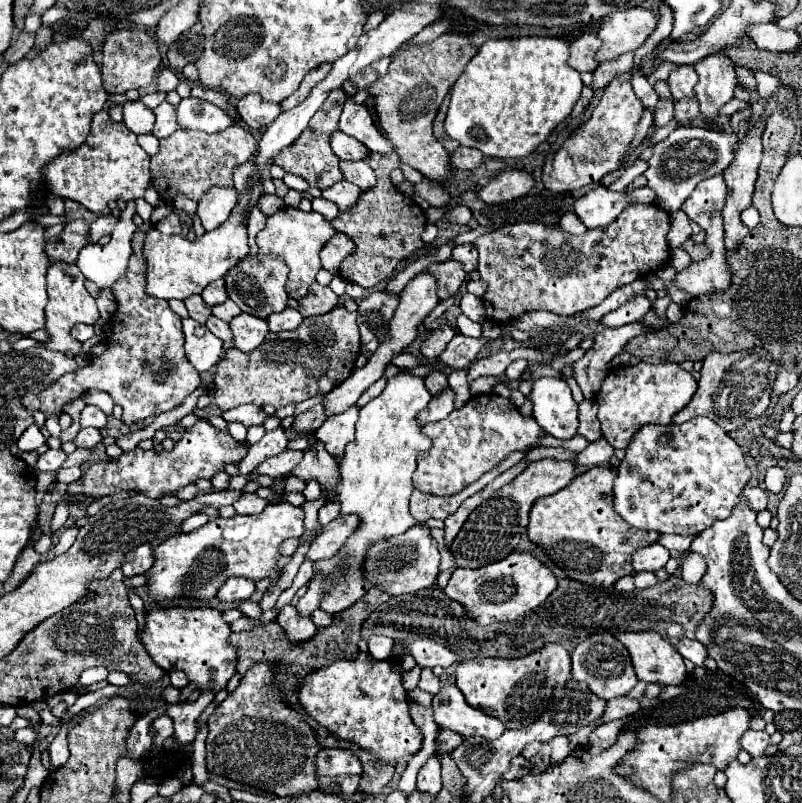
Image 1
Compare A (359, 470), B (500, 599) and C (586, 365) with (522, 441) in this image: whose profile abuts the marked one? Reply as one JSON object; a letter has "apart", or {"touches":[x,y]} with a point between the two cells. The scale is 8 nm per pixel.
{"A":{"touches":[420,453]},"B":"apart","C":"apart"}

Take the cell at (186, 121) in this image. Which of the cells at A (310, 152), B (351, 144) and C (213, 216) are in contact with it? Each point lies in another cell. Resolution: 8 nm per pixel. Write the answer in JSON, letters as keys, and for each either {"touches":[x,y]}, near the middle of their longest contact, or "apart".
{"A":"apart","B":"apart","C":"apart"}

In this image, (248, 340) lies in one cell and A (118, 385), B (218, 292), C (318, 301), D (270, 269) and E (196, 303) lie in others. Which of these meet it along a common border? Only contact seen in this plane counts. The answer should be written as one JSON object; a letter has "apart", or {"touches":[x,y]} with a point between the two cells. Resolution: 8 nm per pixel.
{"A":"apart","B":"apart","C":"apart","D":{"touches":[254,315]},"E":"apart"}

